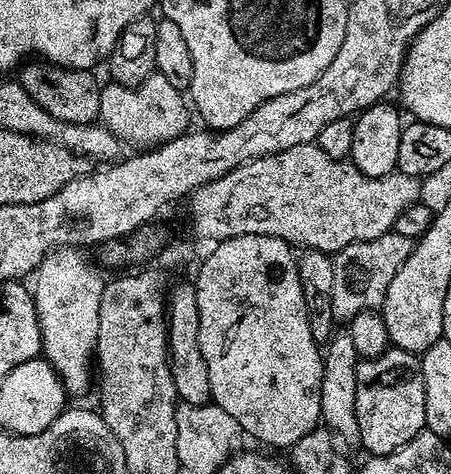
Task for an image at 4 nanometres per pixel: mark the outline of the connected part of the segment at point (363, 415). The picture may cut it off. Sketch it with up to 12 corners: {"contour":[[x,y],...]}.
{"contour":[[419,355],[356,368],[358,442],[396,452],[427,429]]}

